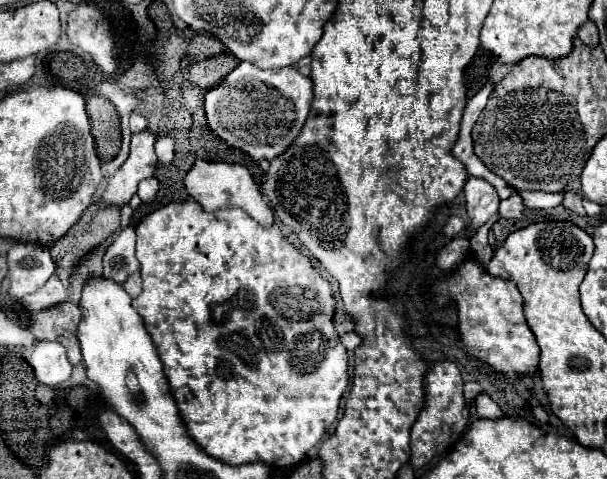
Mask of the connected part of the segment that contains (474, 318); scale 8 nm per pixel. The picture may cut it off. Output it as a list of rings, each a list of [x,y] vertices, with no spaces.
[[[469,256],[449,280],[441,280],[433,286],[437,304],[447,304],[449,300],[457,302],[459,308],[459,332],[465,344],[465,350],[471,360],[477,364],[489,364],[499,368],[509,378],[519,374],[533,374],[539,362],[539,346],[533,332],[525,324],[523,300],[517,286],[503,278],[493,278],[487,274],[479,262]]]

